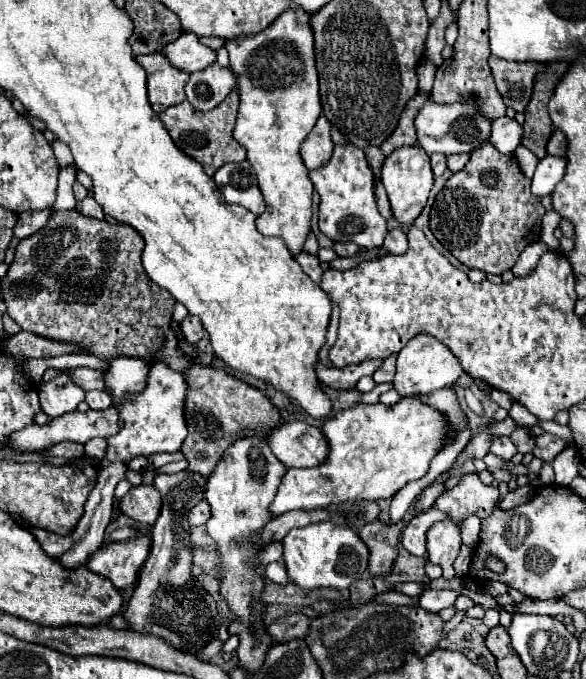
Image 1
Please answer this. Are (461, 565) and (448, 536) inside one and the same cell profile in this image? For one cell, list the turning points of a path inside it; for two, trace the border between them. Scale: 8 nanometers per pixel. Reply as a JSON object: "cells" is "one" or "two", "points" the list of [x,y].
{"cells":"two","points":[[457,576],[453,563],[458,557],[460,549],[463,544]]}

